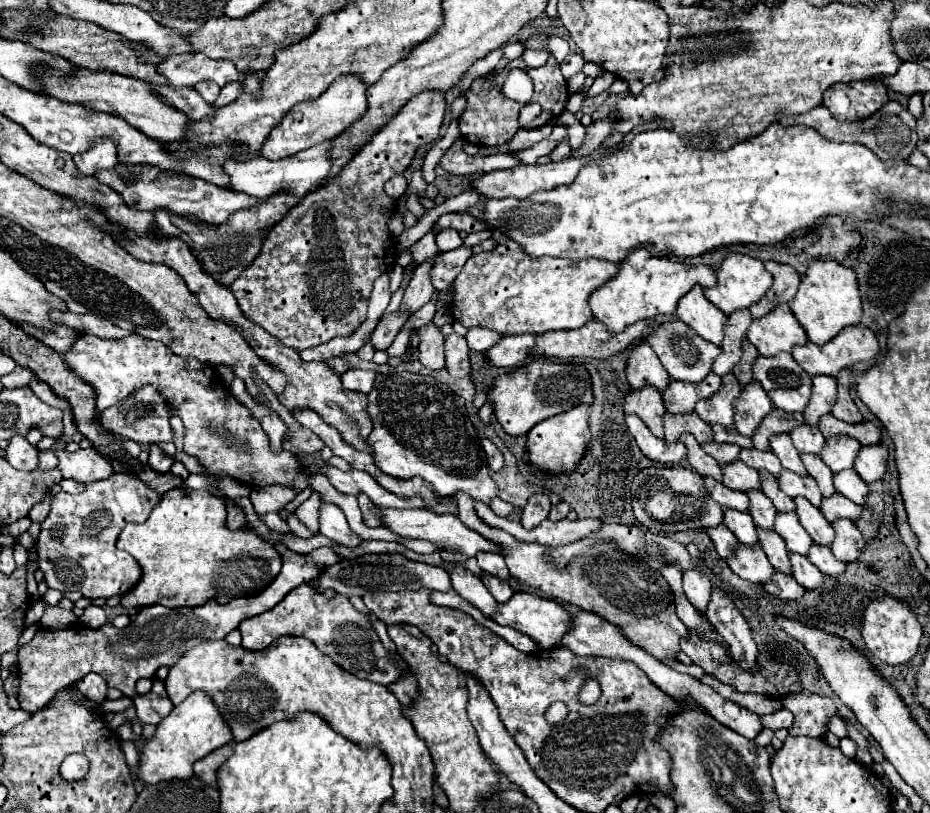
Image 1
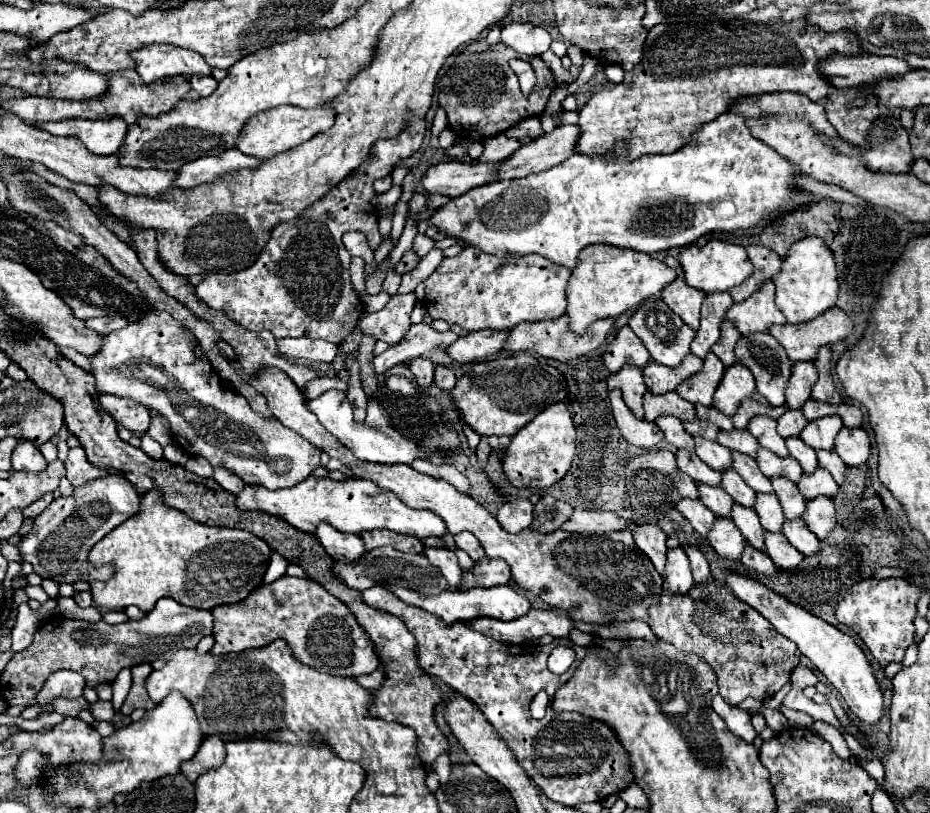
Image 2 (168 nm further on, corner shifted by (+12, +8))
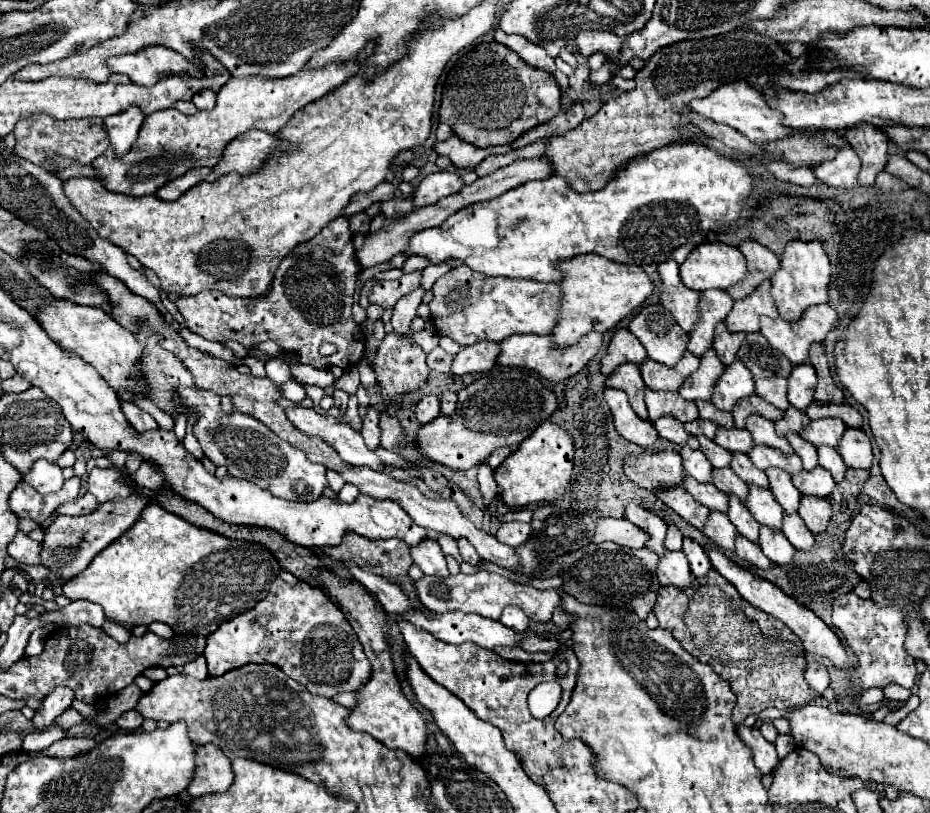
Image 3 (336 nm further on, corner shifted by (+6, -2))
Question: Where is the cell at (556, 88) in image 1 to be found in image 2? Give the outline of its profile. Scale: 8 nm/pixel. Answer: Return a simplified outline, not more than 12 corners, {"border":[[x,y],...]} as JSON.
{"border":[[486,40],[456,50],[438,106],[464,140],[540,116],[556,88],[542,58],[524,96],[518,54]]}

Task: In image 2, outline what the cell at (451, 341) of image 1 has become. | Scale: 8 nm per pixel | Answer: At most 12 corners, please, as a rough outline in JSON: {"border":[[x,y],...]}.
{"border":[[436,366],[434,384],[440,390],[452,390],[456,376],[444,366]]}

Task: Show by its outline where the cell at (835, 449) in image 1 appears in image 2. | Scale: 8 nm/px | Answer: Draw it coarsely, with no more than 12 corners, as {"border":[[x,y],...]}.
{"border":[[838,416],[808,422],[800,438],[814,450],[832,450]]}

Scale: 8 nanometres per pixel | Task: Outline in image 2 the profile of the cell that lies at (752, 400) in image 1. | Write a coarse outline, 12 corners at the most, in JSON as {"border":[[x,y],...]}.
{"border":[[736,362],[726,368],[714,406],[734,416],[740,400],[756,386],[750,370]]}

